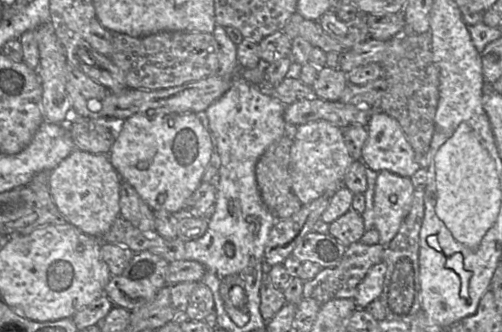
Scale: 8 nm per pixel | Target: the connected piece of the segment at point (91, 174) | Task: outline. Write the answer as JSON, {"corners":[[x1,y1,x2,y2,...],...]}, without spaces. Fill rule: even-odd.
{"corners":[[77,149,51,171,48,186,65,220,92,238,101,238,120,216,121,179,109,156]]}

